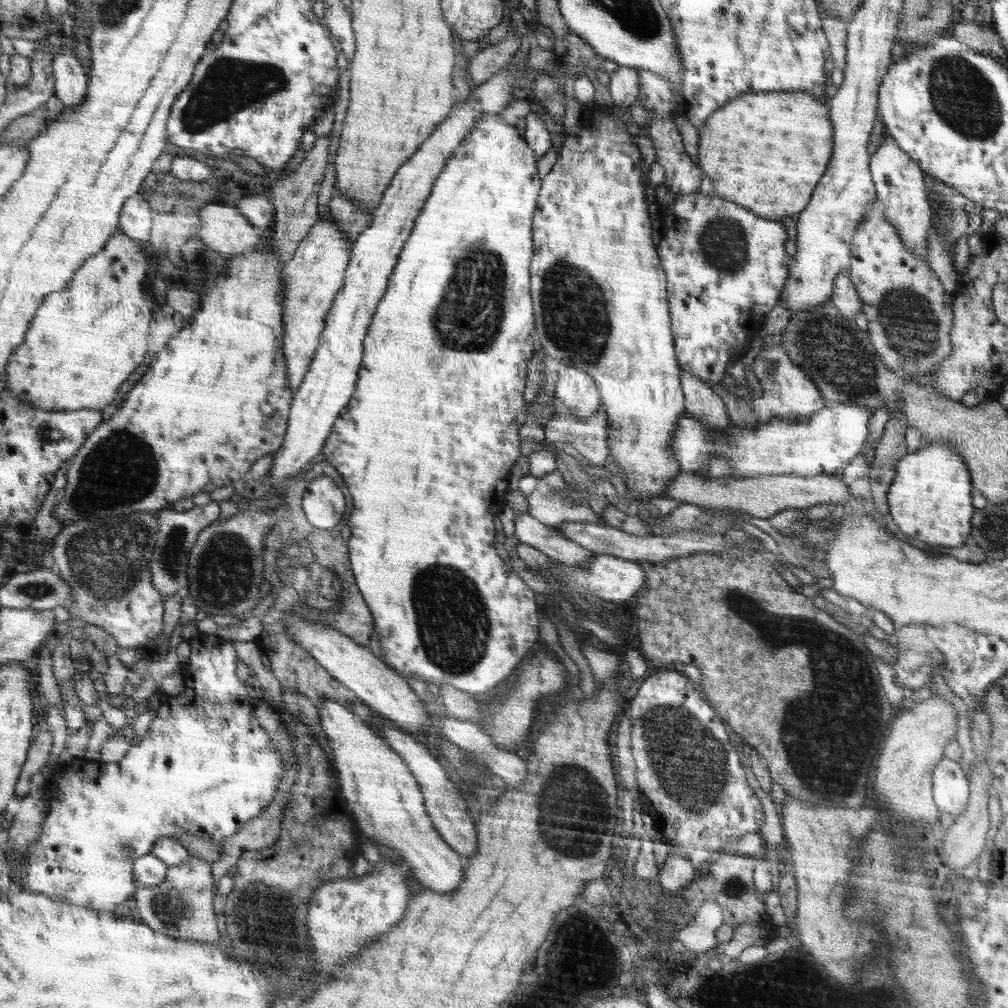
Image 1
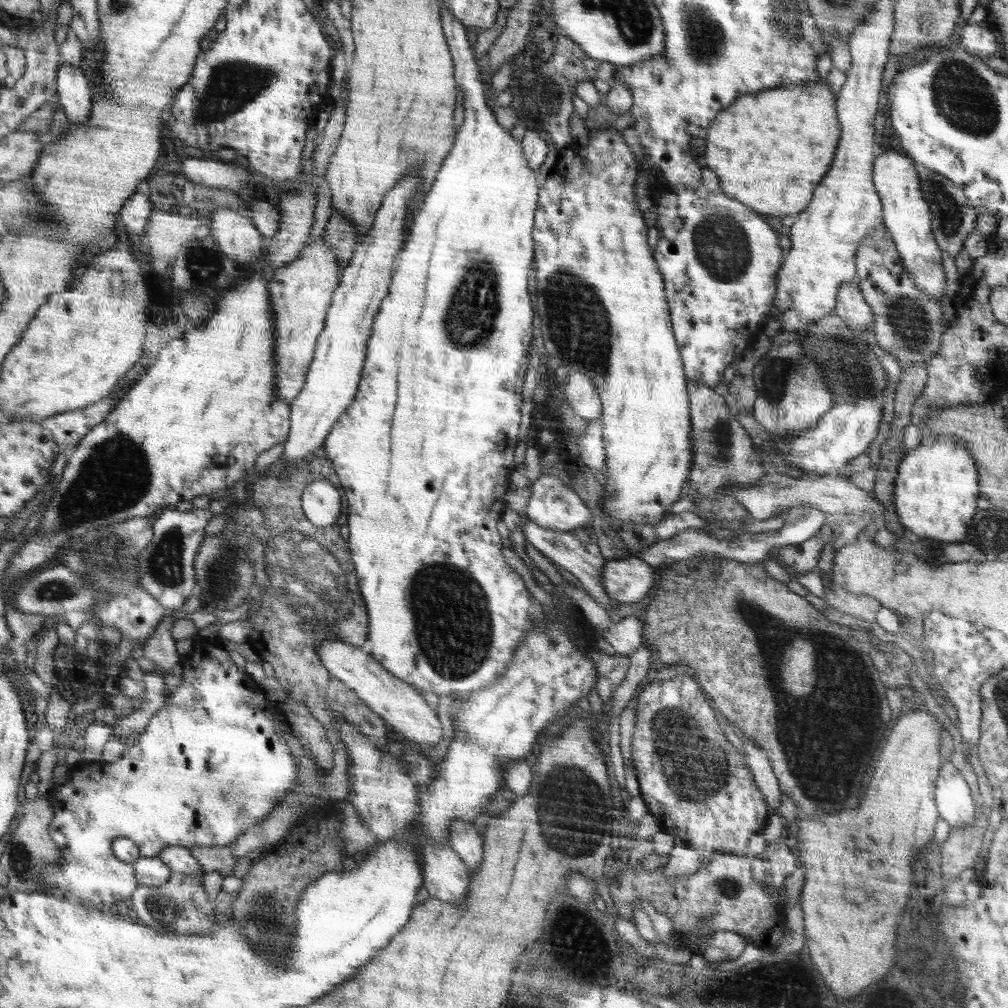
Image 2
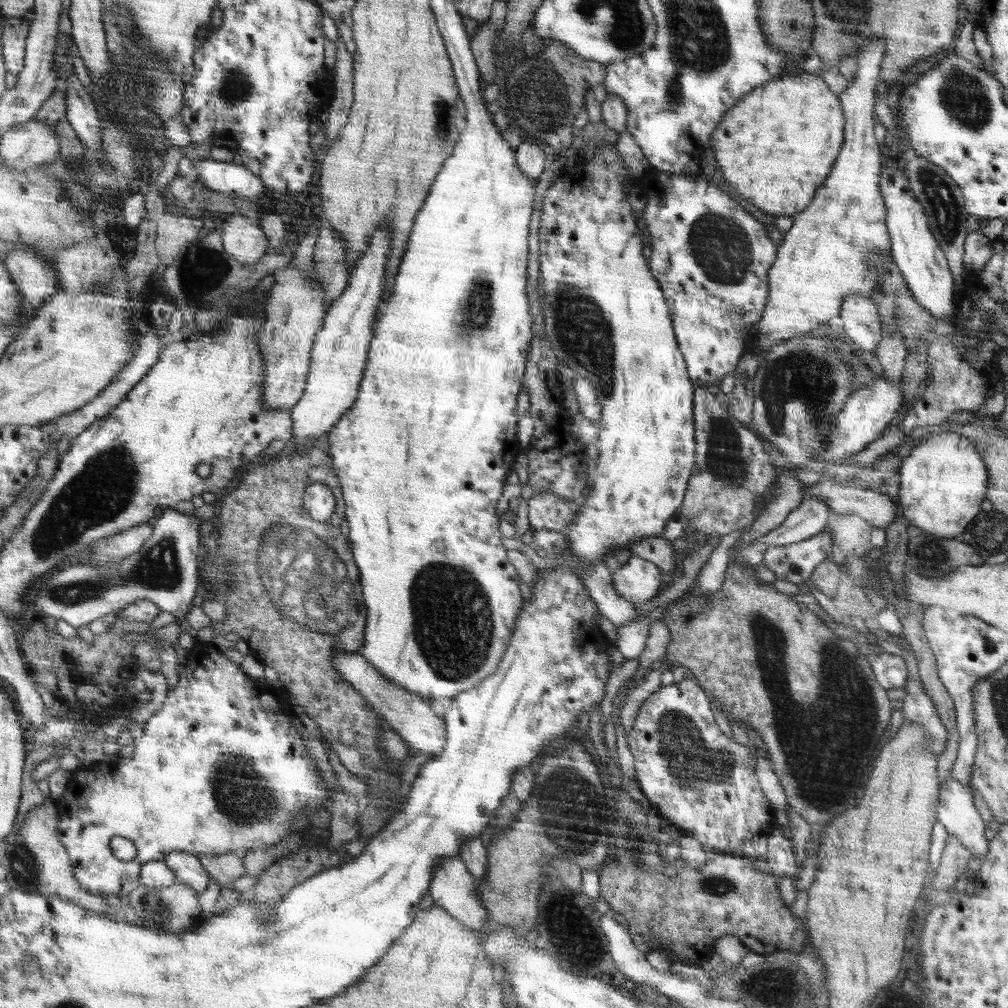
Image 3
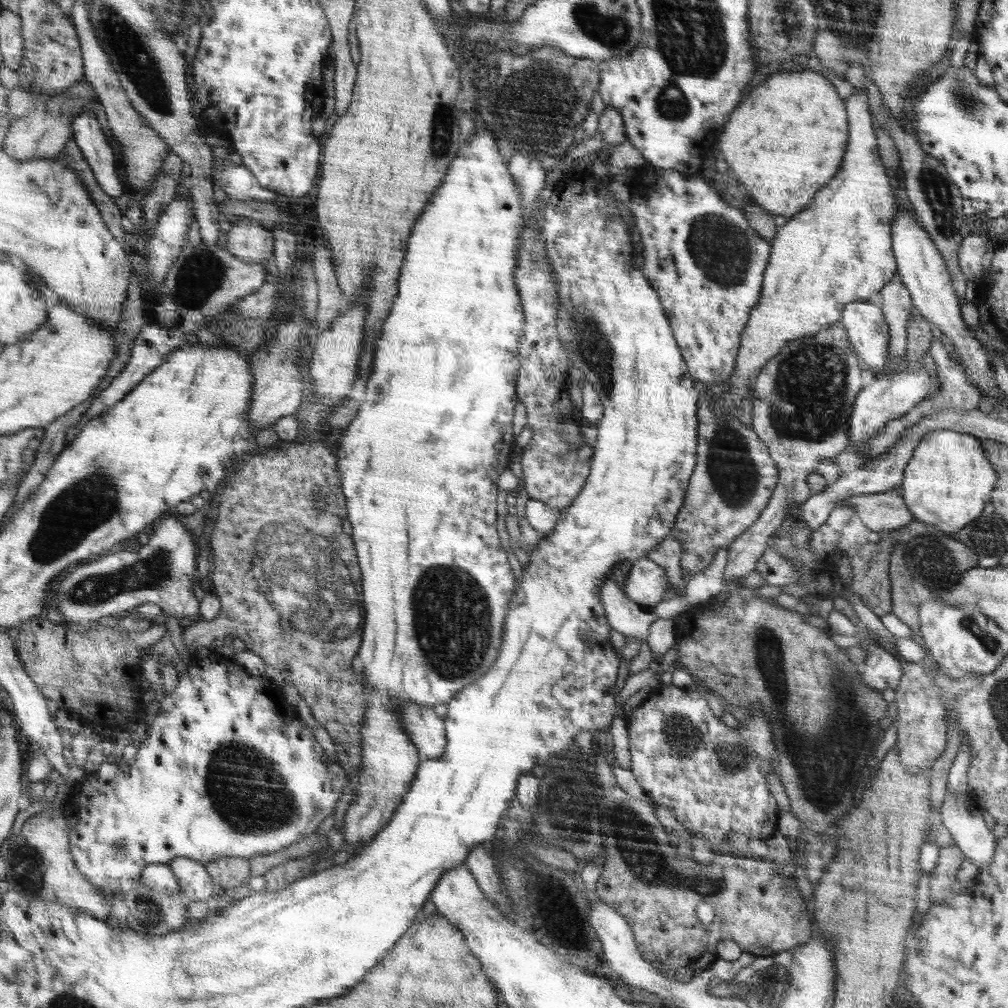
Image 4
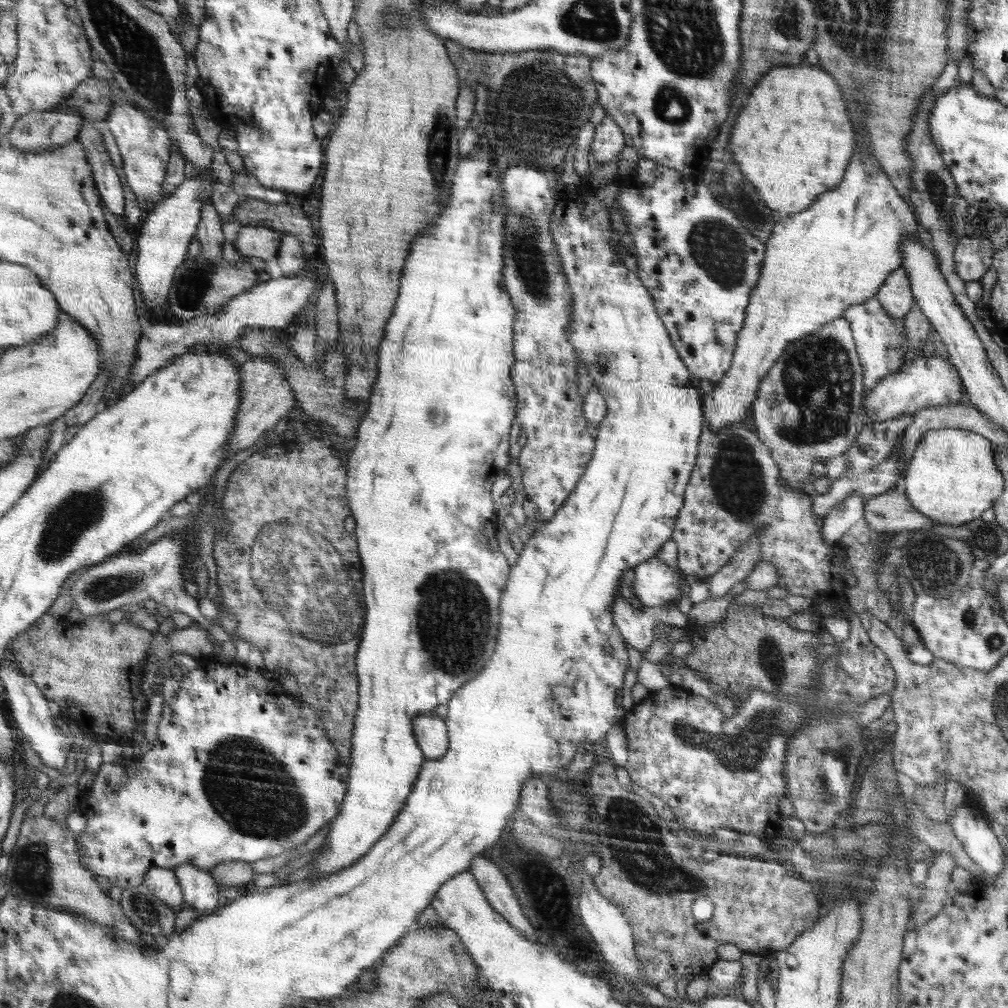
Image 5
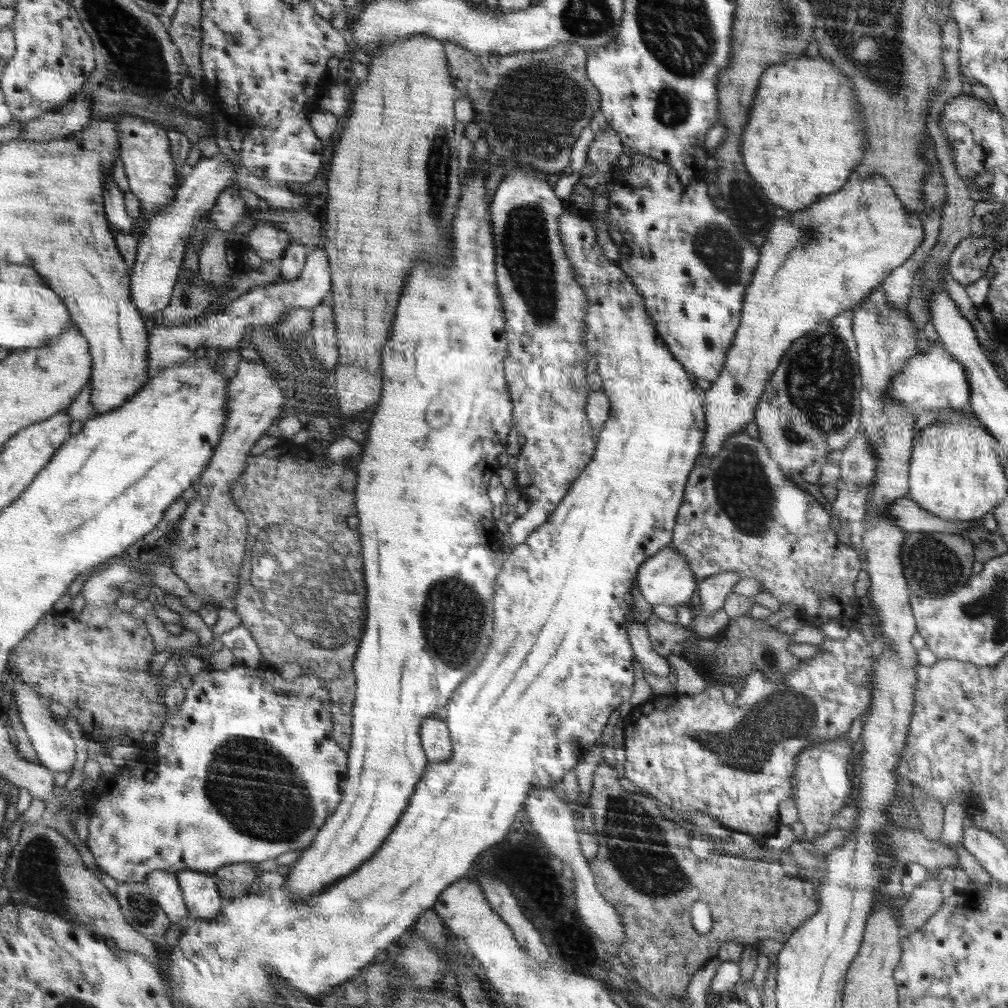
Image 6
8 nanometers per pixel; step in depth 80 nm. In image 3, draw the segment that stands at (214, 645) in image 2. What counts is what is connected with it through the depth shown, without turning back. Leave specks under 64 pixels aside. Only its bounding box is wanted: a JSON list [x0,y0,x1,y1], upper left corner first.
[57,641,328,898]

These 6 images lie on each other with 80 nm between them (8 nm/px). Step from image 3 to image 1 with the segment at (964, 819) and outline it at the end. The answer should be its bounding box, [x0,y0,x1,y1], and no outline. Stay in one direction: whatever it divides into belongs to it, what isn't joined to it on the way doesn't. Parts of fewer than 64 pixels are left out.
[933,759,970,816]

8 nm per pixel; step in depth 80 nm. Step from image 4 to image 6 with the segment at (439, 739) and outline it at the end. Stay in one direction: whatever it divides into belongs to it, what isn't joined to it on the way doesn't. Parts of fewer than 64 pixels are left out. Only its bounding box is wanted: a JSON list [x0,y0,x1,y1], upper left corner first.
[421,716,454,763]

